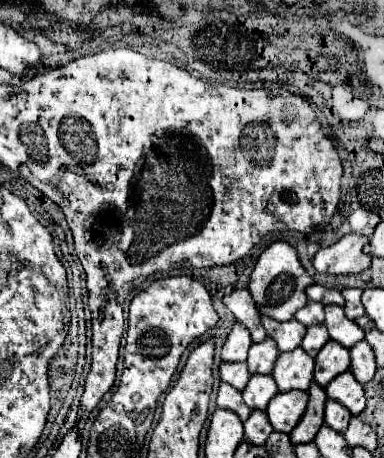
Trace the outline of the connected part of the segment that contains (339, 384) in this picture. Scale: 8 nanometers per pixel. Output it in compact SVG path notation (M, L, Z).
M347 370L341 376L337 376L335 380L329 382L329 386L325 388L327 396L341 402L345 408L349 408L351 414L361 414L361 410L365 408L365 392L363 386L355 380L355 376Z

